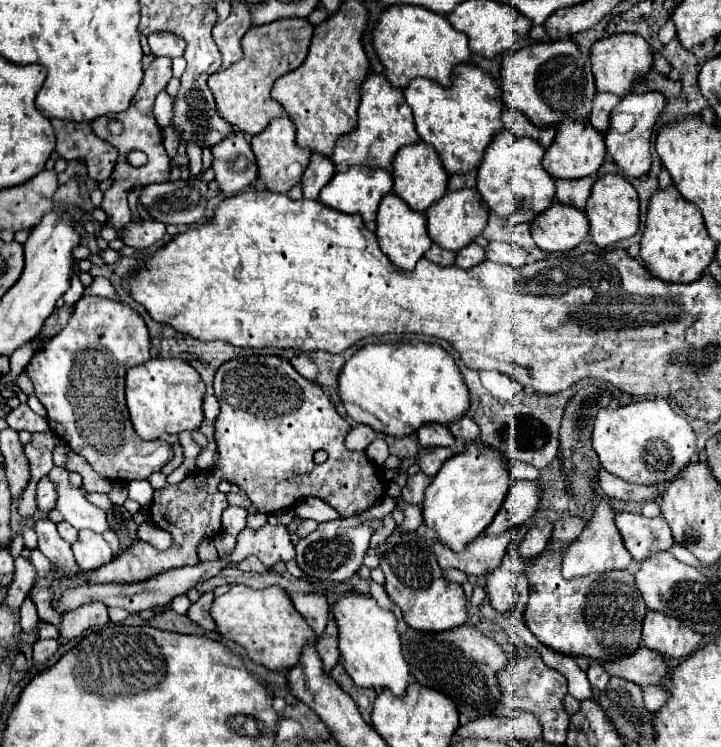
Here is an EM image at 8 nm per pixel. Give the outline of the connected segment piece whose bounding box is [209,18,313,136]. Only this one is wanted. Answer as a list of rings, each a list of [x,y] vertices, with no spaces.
[[[305,18],[275,20],[271,24],[253,26],[243,36],[243,58],[223,72],[209,78],[209,90],[213,92],[217,112],[237,130],[255,136],[263,132],[273,118],[283,116],[283,108],[271,100],[271,88],[275,80],[303,64],[313,36],[313,24]]]

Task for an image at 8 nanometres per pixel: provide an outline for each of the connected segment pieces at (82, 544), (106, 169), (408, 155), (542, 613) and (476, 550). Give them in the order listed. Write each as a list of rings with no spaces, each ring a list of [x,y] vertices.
[[[81,530],[73,544],[73,554],[83,570],[97,570],[99,566],[113,560],[113,552],[101,534],[93,530]]]
[[[53,118],[55,136],[59,138],[57,152],[65,160],[87,160],[89,178],[102,182],[110,177],[113,164],[117,160],[117,150],[93,136],[87,122],[69,122]]]
[[[415,142],[415,144],[401,148],[401,152],[397,152],[397,156],[393,158],[391,178],[393,178],[393,192],[401,200],[405,200],[409,204],[409,208],[413,208],[417,212],[425,212],[429,208],[429,204],[435,204],[445,194],[449,174],[445,172],[433,146],[429,146],[425,142]]]
[[[511,544],[509,554],[517,564],[517,570],[527,576],[529,582],[529,602],[525,606],[523,618],[527,628],[549,648],[569,654],[569,656],[587,656],[593,660],[615,660],[623,658],[639,648],[641,640],[641,620],[645,618],[645,602],[641,600],[641,594],[635,584],[635,576],[629,570],[611,570],[601,574],[589,574],[579,576],[575,580],[567,580],[561,574],[561,562],[563,562],[565,548],[559,550],[543,550],[539,556],[523,560],[517,546]]]
[[[507,530],[499,536],[477,536],[475,540],[471,540],[463,552],[453,552],[451,548],[447,548],[445,544],[441,544],[439,540],[427,540],[429,546],[433,548],[437,562],[443,570],[449,568],[457,568],[465,574],[487,574],[493,568],[497,568],[503,560],[503,556],[507,554],[507,546],[511,542],[511,534],[513,530]]]

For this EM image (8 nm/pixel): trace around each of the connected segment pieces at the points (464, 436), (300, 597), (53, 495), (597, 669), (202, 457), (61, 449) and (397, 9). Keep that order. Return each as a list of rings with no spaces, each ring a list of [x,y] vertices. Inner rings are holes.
[[[461,416],[457,422],[449,424],[449,430],[461,442],[473,442],[479,438],[479,426],[469,416]]]
[[[289,592],[289,596],[291,596],[293,606],[315,630],[315,634],[321,636],[321,630],[325,630],[327,618],[329,618],[327,596],[321,592]]]
[[[43,476],[37,482],[37,506],[43,514],[49,514],[57,504],[57,488],[49,476]]]
[[[595,662],[589,666],[587,676],[589,676],[589,682],[593,688],[605,688],[605,684],[609,684],[609,680],[611,680],[611,676]]]
[[[203,448],[201,450],[201,454],[197,456],[197,462],[195,462],[195,466],[197,466],[197,470],[199,472],[209,472],[209,470],[213,470],[213,450],[209,450],[209,448]]]
[[[59,442],[53,450],[54,464],[65,468],[67,453],[69,450],[70,448],[66,444]]]
[[[389,6],[379,18],[371,34],[371,42],[379,60],[385,66],[387,80],[395,88],[405,88],[409,80],[417,76],[431,78],[439,84],[449,86],[453,66],[469,62],[471,56],[465,34],[453,30],[445,16],[435,14],[423,6]]]

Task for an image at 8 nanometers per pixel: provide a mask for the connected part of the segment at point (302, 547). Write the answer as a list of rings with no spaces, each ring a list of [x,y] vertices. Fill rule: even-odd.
[[[383,496],[375,504],[371,504],[365,512],[359,512],[349,518],[337,518],[329,522],[321,522],[315,532],[311,532],[307,538],[299,540],[295,550],[297,550],[297,564],[299,568],[309,574],[311,578],[317,580],[327,580],[327,582],[345,582],[357,570],[363,566],[363,558],[369,548],[369,540],[373,534],[371,520],[373,518],[383,518],[395,508],[395,500],[391,496]]]

